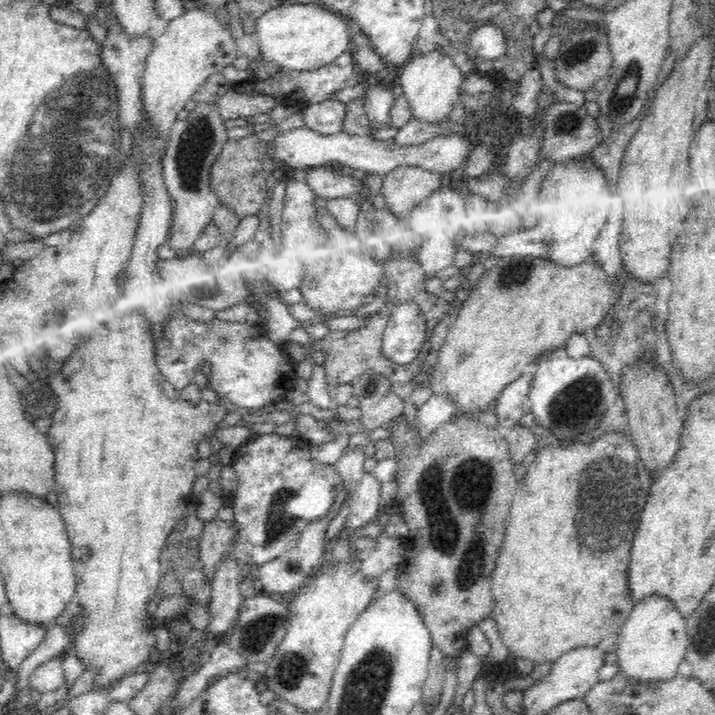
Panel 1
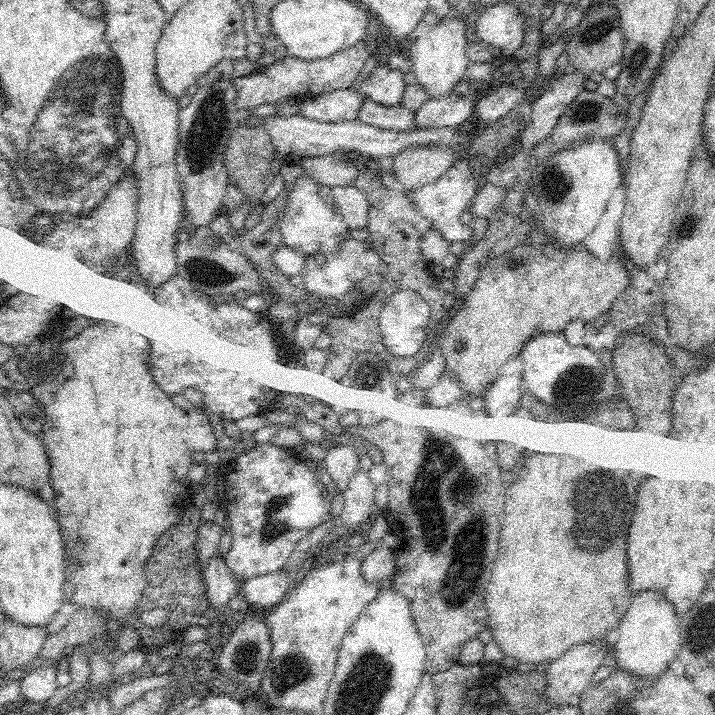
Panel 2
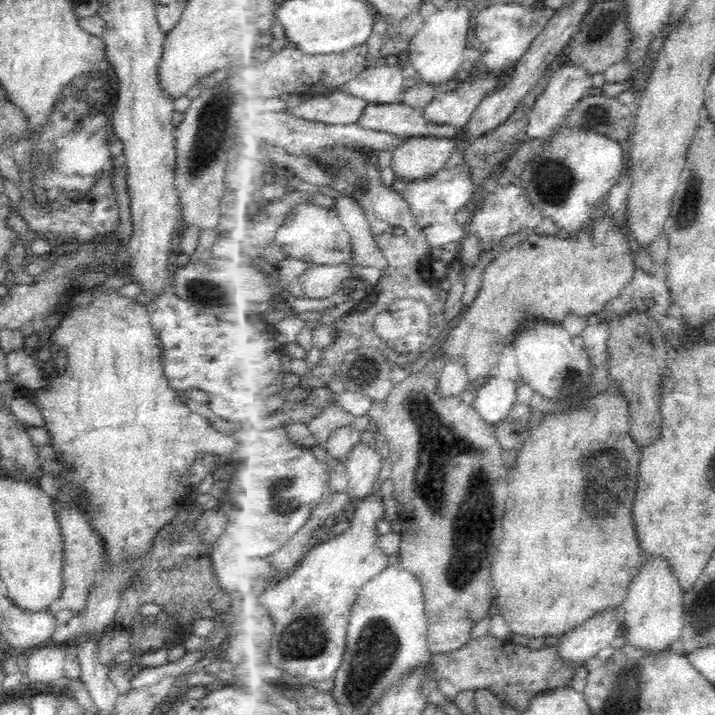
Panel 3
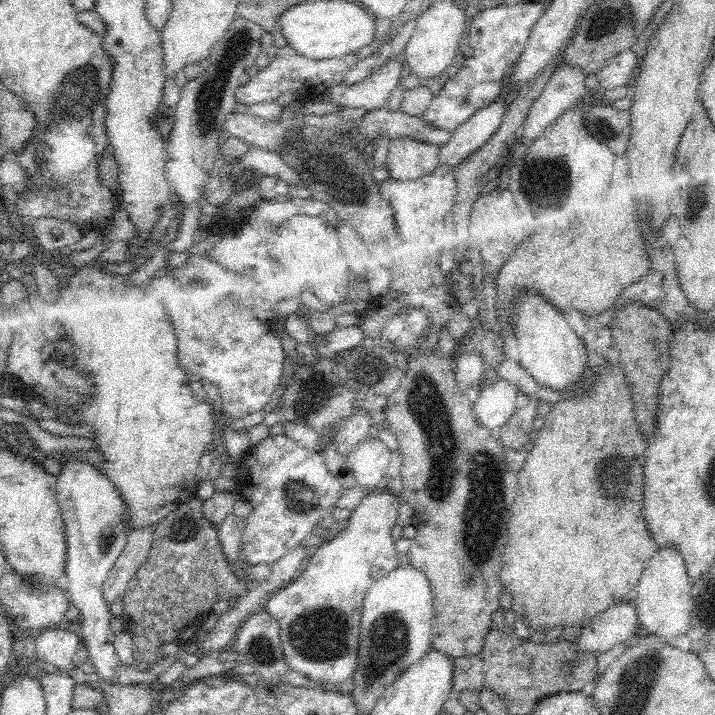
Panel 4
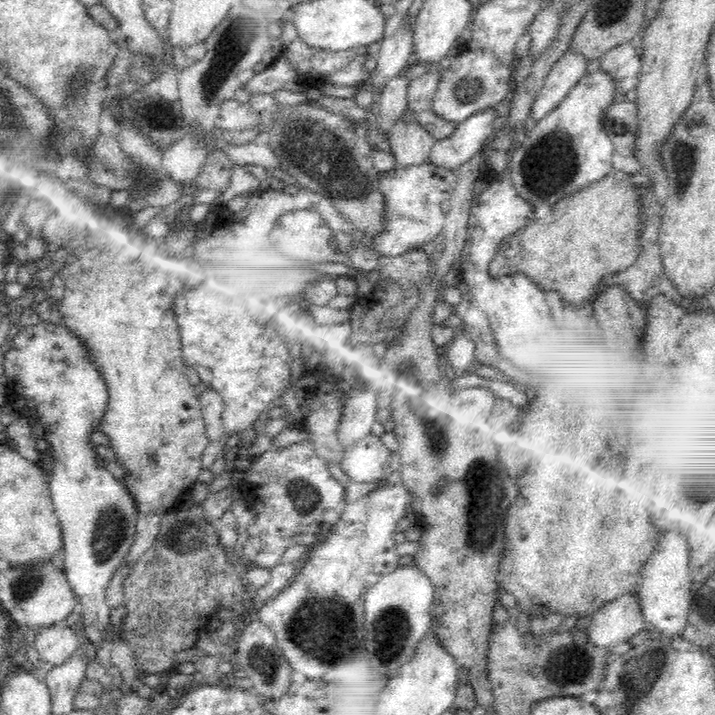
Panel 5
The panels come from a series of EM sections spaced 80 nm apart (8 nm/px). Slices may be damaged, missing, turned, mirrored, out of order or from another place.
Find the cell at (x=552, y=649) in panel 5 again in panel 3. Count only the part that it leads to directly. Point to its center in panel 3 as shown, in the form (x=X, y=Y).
(x=516, y=673)

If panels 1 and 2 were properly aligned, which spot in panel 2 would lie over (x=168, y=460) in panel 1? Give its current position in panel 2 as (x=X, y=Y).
(x=161, y=467)

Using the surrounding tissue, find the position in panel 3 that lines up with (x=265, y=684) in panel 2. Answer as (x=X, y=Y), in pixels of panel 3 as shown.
(x=265, y=662)

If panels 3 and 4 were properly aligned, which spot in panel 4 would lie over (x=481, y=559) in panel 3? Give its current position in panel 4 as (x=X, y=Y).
(x=489, y=564)

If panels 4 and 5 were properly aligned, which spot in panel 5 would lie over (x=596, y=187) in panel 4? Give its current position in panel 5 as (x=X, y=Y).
(x=597, y=179)

